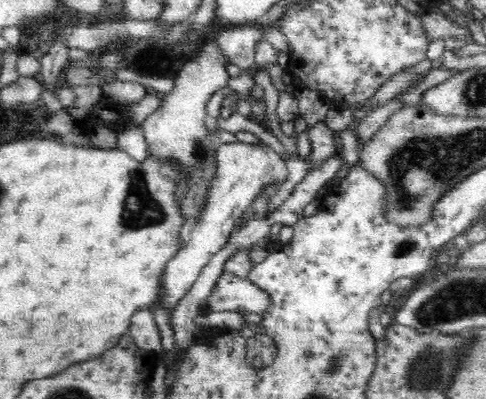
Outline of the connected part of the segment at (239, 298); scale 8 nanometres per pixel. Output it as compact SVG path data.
M222 272L212 294L202 305L206 310L222 312L259 312L266 310L270 297L262 292L250 279Z

